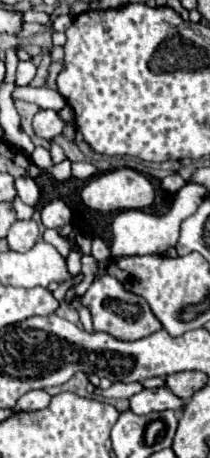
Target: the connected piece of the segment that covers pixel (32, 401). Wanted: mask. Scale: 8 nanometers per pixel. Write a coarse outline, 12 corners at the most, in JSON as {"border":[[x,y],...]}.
{"border":[[28,391],[16,411],[36,411],[50,403],[46,391]]}

